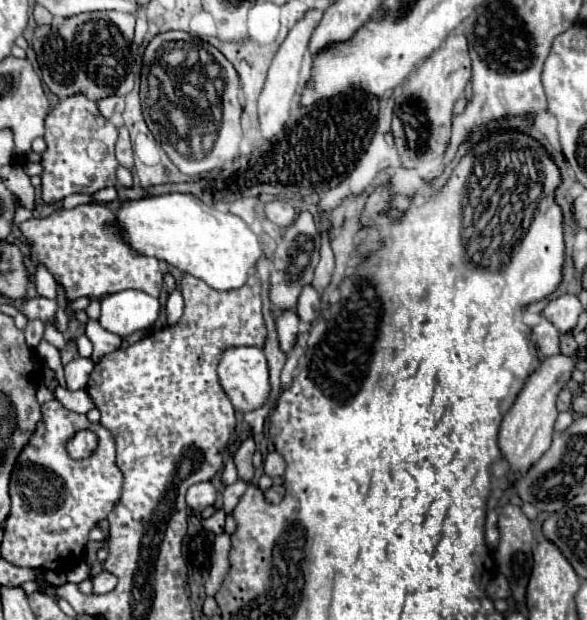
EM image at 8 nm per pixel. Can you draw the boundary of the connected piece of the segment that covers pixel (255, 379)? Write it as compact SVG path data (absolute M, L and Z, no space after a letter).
M225 347L221 361L217 365L217 375L221 381L221 387L225 389L227 397L231 399L233 407L237 411L253 411L261 407L269 397L269 369L267 359L259 347Z

